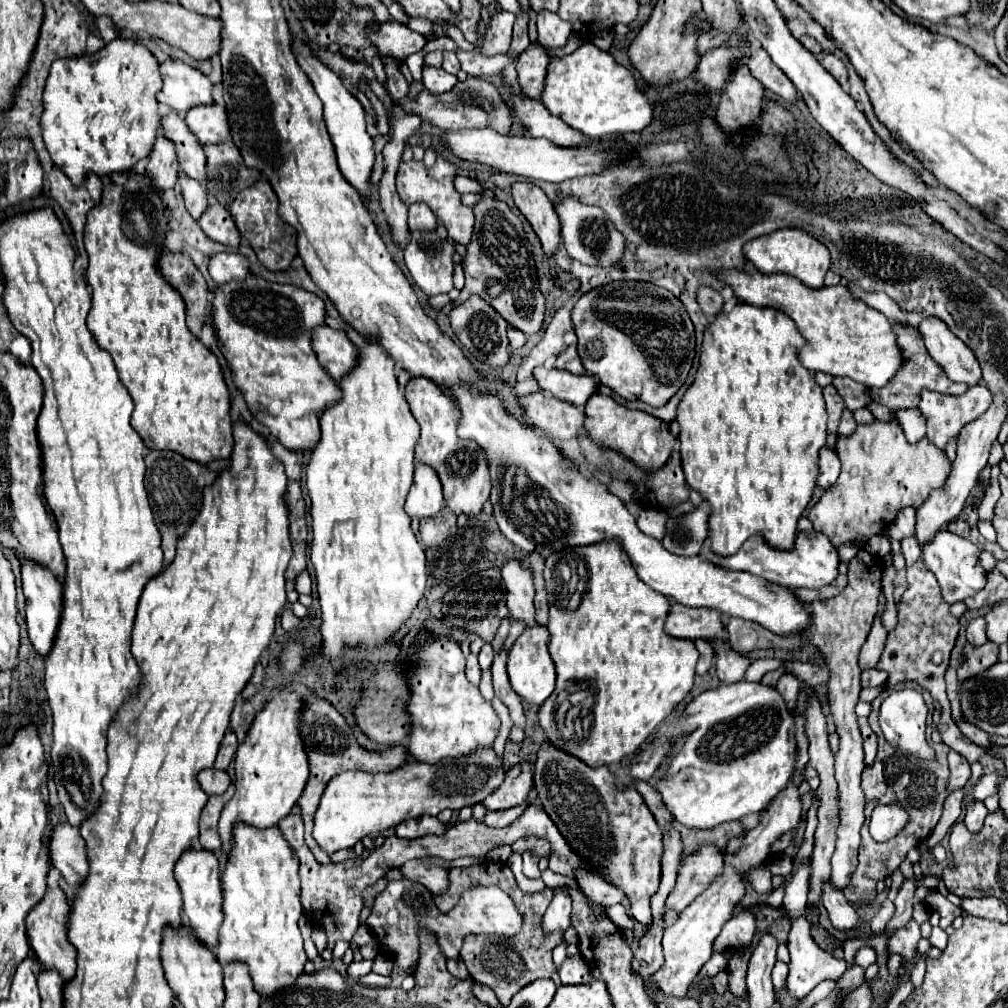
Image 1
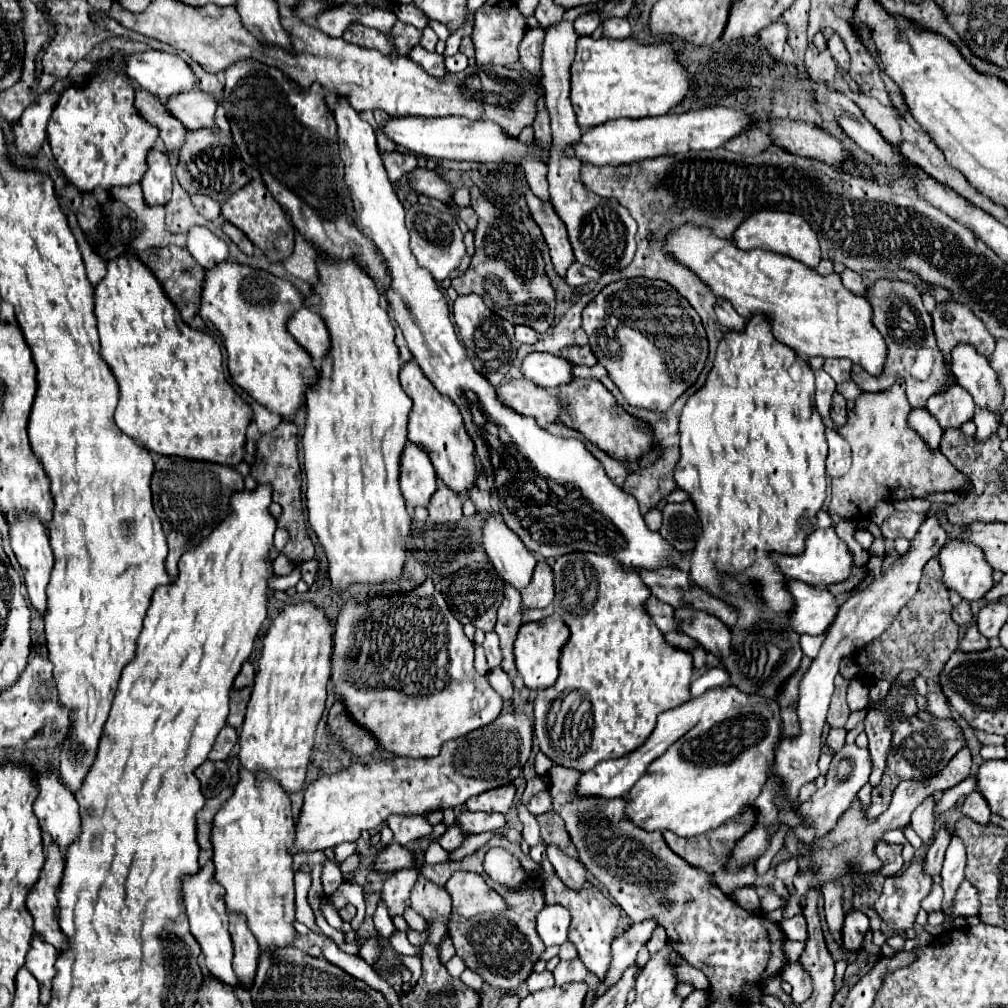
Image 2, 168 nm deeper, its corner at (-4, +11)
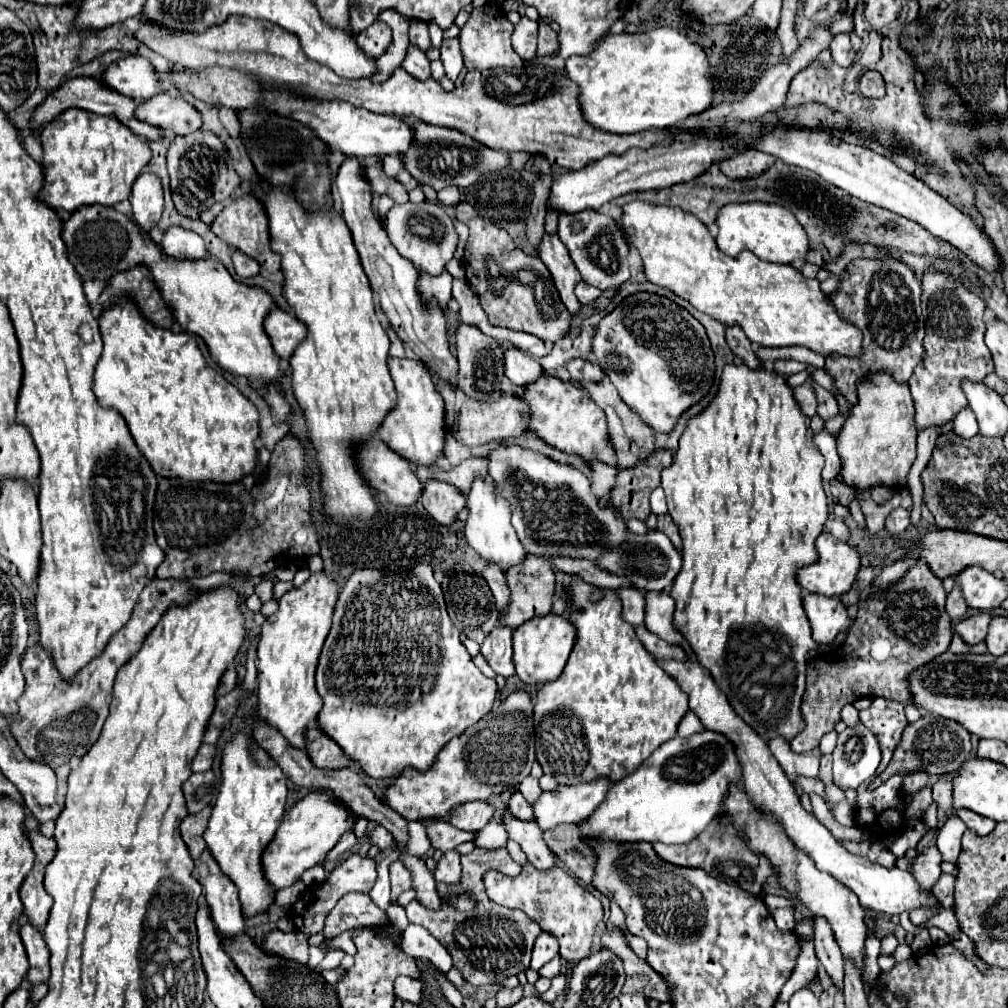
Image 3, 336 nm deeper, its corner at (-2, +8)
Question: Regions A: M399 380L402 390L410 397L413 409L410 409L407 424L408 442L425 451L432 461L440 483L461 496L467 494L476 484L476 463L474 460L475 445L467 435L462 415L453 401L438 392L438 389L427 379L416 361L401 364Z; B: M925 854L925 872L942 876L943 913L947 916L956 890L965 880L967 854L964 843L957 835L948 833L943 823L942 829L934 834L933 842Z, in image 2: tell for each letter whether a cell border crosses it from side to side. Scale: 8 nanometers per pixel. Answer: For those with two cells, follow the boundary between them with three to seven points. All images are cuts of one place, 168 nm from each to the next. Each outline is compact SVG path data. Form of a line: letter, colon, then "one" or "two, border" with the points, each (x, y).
A: one
B: two, border (951, 835), (945, 849), (940, 869), (941, 873)

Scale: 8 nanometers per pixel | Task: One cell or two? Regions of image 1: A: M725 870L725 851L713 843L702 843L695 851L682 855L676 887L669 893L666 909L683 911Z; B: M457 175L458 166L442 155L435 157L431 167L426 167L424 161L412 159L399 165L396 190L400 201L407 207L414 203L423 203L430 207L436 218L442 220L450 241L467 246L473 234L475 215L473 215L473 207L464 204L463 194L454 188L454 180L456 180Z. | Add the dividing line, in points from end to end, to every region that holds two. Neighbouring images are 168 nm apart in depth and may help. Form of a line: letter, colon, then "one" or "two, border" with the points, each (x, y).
A: one
B: one

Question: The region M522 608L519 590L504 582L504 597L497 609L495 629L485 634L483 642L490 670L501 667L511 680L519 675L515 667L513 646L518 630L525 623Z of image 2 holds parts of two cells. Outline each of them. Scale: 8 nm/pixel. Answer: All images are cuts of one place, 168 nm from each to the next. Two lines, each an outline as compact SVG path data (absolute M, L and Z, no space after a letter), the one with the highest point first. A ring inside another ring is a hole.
M504 582L504 597L497 609L497 620L493 631L496 632L499 638L503 655L501 668L511 677L511 680L519 675L515 667L513 646L518 630L525 623L525 619L522 617L522 608L523 603L519 590Z
M493 630L485 635L486 639L484 639L483 642L483 648L488 661L488 667L490 670L501 667L503 655L499 645L499 638L497 637L496 632Z

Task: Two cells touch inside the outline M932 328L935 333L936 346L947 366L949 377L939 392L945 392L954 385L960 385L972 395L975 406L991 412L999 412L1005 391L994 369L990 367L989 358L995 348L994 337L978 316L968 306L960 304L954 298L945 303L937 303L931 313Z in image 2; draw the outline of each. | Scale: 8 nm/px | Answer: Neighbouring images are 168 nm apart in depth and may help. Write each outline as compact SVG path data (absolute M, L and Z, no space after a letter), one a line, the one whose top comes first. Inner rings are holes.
M954 298L945 303L937 303L931 313L931 319L932 328L935 333L936 346L940 350L949 374L947 382L943 385L943 388L939 389L939 392L945 392L945 390L950 389L950 387L957 385L956 378L953 375L953 371L951 371L951 350L957 345L968 344L974 347L977 353L980 353L983 357L991 358L995 348L995 340L987 327L984 326L981 319L973 313L972 309L969 309L968 306L964 304L960 304L959 301L955 301Z
M961 344L951 350L951 371L957 385L972 395L975 406L991 412L999 412L1005 391L994 369L990 367L989 358L977 353L968 344Z

